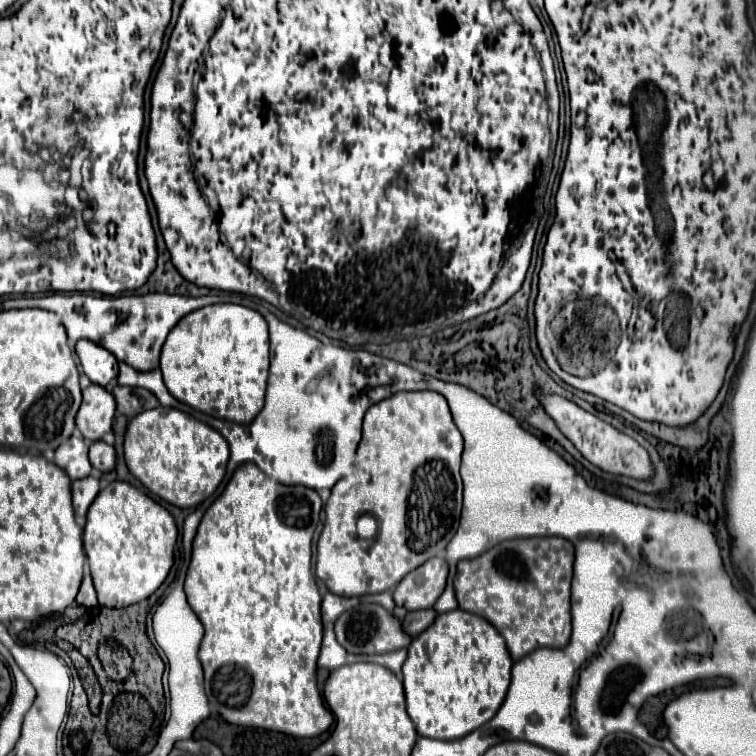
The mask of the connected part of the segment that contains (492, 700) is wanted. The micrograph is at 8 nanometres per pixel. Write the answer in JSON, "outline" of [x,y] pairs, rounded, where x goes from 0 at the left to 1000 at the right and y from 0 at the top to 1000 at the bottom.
{"outline":[[[611,806],[582,811],[563,835],[545,845],[545,853],[540,856],[540,872],[532,882],[537,933],[553,972],[571,978],[608,978],[648,954],[669,922],[675,906],[675,885],[677,872],[667,843],[651,824]]]}

